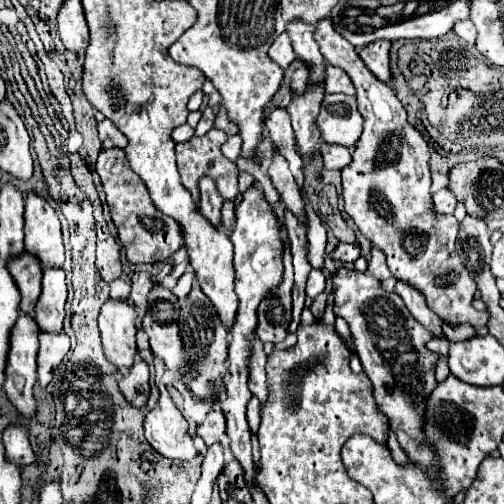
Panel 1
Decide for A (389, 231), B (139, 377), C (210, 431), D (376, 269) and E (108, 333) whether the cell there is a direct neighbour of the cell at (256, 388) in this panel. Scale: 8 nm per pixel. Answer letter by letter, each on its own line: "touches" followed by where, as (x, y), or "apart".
A: apart
B: apart
C: apart
D: apart
E: apart

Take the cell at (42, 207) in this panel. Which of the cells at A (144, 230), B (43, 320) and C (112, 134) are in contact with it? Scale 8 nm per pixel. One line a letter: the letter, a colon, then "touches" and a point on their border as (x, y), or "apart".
A: apart
B: touches (52, 266)
C: apart

